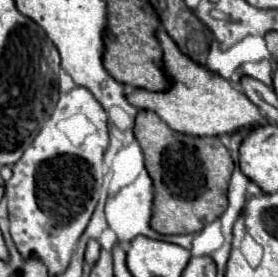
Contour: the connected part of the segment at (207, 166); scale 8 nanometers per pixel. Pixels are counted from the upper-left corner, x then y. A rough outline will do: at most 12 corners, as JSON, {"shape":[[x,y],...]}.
{"shape":[[139,111],[151,227],[197,233],[227,207],[233,159]]}

